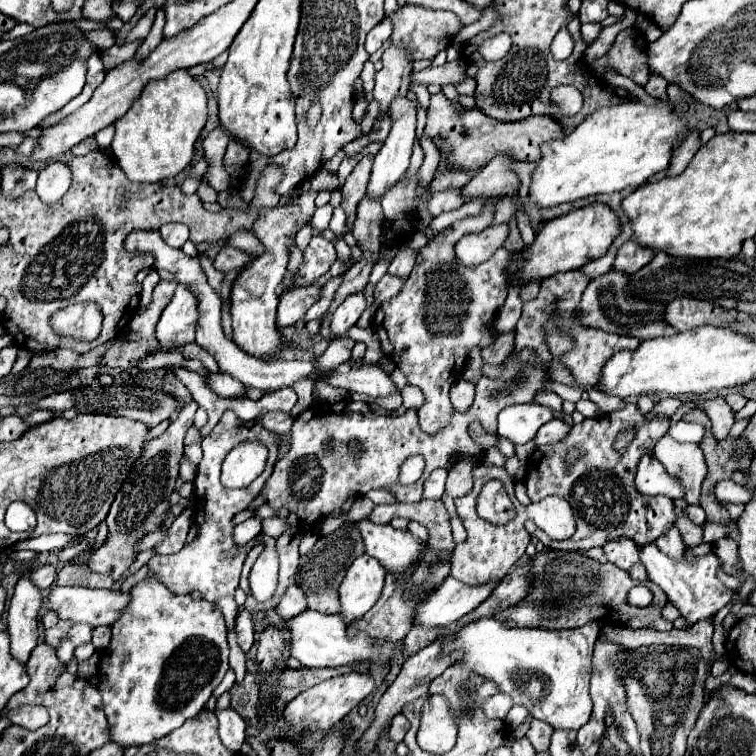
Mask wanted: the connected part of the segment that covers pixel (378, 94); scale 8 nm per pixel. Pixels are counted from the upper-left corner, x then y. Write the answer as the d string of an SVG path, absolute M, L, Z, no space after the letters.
M390 46L382 54L384 68L376 72L376 86L374 86L374 98L382 104L382 116L388 114L390 102L408 92L410 86L410 72L412 62L410 54L398 46Z

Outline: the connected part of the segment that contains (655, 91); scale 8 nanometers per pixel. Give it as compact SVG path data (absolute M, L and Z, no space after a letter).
M650 74L650 78L648 78L648 84L644 86L644 90L650 94L650 96L662 96L662 98L666 98L666 86L668 86L668 82L662 78L662 76L658 76L658 74Z

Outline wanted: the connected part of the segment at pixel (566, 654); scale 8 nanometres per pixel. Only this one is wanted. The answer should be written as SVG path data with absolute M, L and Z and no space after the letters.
M482 618L482 622L472 622L462 630L458 630L454 636L448 636L444 642L444 650L448 652L462 650L464 652L462 660L470 670L494 680L504 694L512 696L514 704L526 706L534 718L548 722L552 728L578 730L588 722L592 714L588 688L592 674L592 652L594 642L598 640L598 632L600 622L588 622L586 626L574 630L542 630L542 628L526 630L526 628L506 628L498 618Z

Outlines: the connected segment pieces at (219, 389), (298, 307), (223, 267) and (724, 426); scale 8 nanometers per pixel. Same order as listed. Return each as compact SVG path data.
M208 372L206 374L206 384L210 384L214 390L214 394L224 396L224 398L236 398L236 396L246 396L246 386L242 382L238 382L236 378L232 378L230 374L224 372Z
M306 286L306 288L294 288L280 296L278 302L278 328L294 326L298 318L306 314L306 310L318 300L318 286Z
M222 246L222 250L218 252L218 256L214 258L214 266L216 270L220 272L232 272L232 270L240 270L244 268L248 262L252 260L252 256L248 252L242 252L238 248L232 248L232 246Z
M722 396L718 398L698 398L692 400L698 408L704 408L712 420L712 432L718 440L724 440L734 424L734 410L726 406L726 400Z

